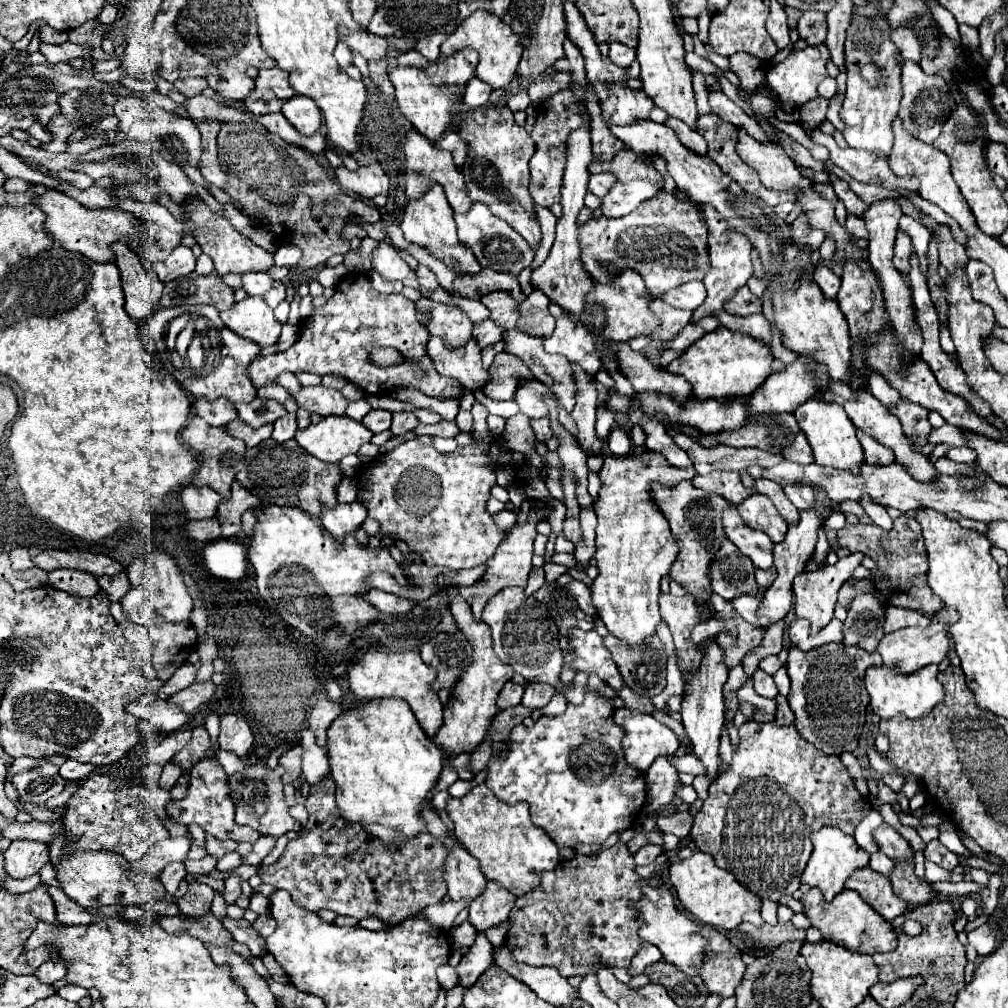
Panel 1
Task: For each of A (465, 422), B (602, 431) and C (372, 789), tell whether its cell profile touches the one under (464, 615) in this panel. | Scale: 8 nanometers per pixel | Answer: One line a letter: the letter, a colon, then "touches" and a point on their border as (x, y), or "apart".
A: apart
B: apart
C: touches (440, 747)

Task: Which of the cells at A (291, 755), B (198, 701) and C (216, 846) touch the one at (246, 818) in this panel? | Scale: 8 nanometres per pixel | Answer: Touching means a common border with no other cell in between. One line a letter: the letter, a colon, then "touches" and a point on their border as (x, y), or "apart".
A: touches (283, 773)
B: apart
C: apart

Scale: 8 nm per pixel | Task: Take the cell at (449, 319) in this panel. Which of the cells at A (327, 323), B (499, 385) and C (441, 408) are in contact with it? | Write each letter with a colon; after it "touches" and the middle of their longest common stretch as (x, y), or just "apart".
A: touches (420, 319)
B: apart
C: apart

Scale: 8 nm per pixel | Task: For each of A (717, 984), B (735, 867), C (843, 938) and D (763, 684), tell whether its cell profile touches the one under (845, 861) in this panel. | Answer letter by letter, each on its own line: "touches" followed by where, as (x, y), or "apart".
A: apart
B: touches (812, 843)
C: touches (823, 895)
D: apart

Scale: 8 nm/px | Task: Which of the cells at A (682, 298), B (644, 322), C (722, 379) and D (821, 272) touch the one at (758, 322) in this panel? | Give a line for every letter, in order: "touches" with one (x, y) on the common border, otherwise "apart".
A: apart
B: apart
C: touches (745, 333)
D: apart

